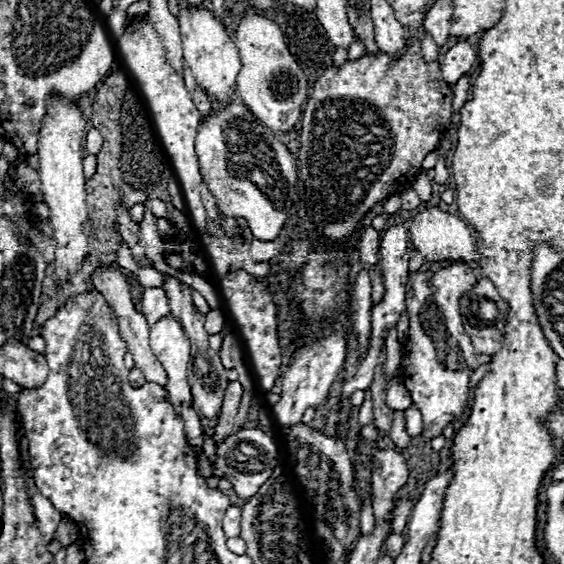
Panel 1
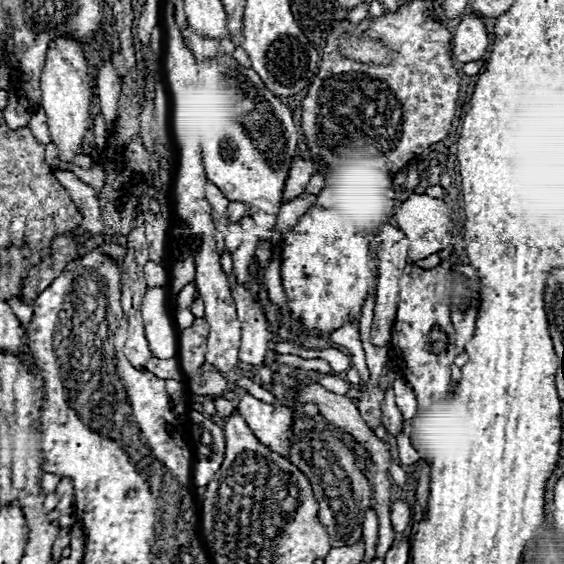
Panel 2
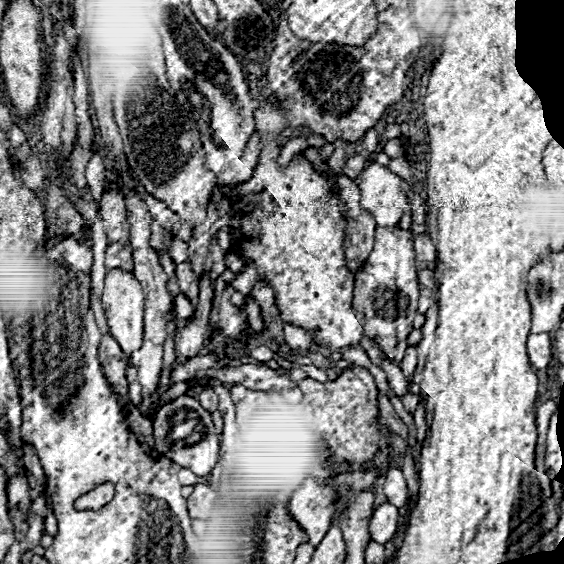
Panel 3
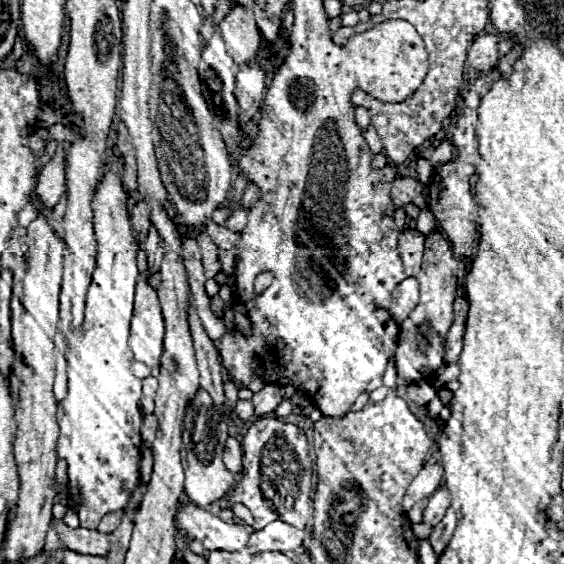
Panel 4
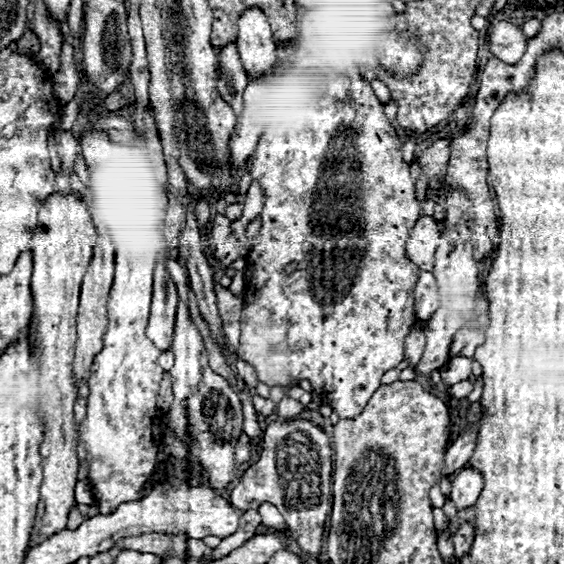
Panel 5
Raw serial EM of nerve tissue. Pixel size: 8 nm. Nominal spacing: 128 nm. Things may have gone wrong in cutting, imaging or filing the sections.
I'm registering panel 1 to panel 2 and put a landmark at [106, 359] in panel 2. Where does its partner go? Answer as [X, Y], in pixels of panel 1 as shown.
[112, 382]

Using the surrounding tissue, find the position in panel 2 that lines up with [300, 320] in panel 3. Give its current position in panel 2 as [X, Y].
[313, 334]

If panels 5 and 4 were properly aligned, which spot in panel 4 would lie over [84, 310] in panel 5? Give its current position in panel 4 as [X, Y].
[66, 317]

